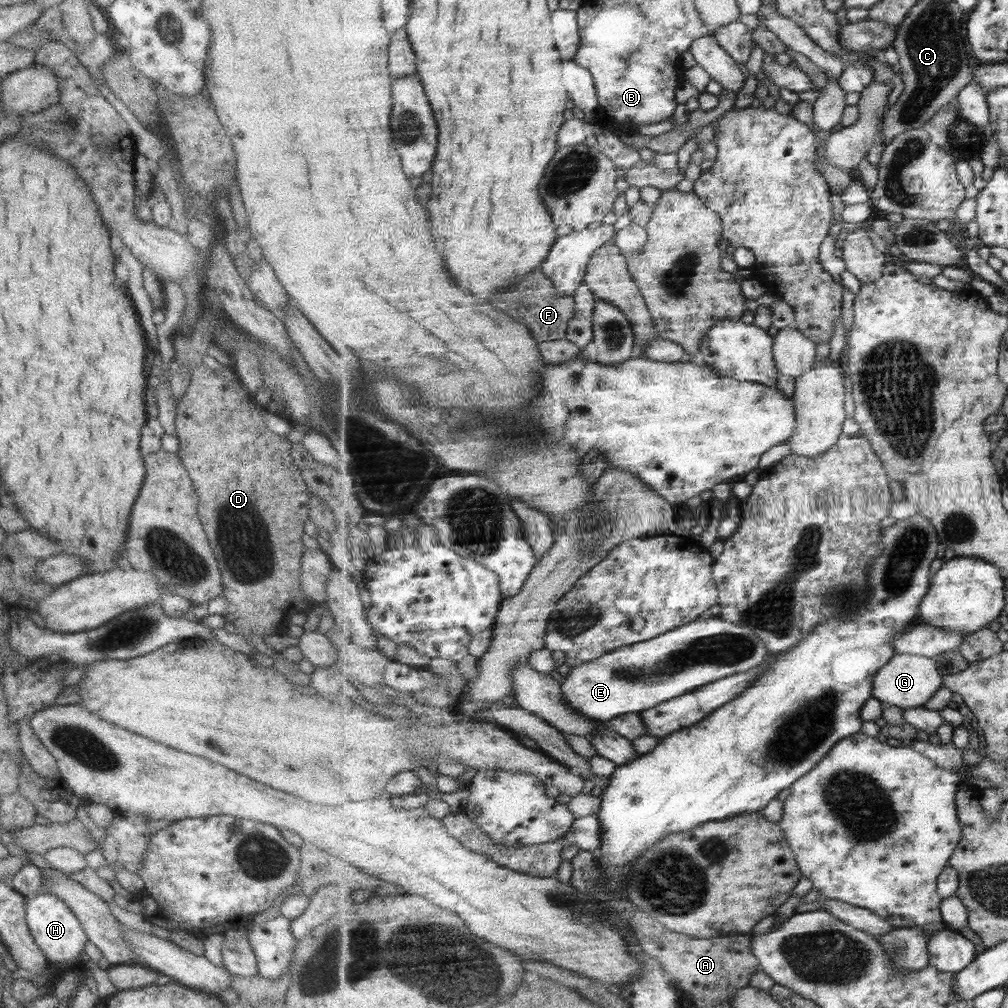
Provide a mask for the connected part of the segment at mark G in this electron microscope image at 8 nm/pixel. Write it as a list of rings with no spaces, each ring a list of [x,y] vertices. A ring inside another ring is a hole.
[[[897,653],[889,663],[881,668],[878,676],[875,676],[874,696],[886,705],[898,708],[923,708],[943,686],[944,676],[939,672],[935,659],[921,655]]]

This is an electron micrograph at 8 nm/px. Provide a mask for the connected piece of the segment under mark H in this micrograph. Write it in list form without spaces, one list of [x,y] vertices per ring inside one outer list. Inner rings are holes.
[[[45,892],[32,896],[26,900],[24,918],[37,948],[41,950],[49,964],[62,964],[67,968],[79,961],[87,937],[81,923],[63,900]]]

